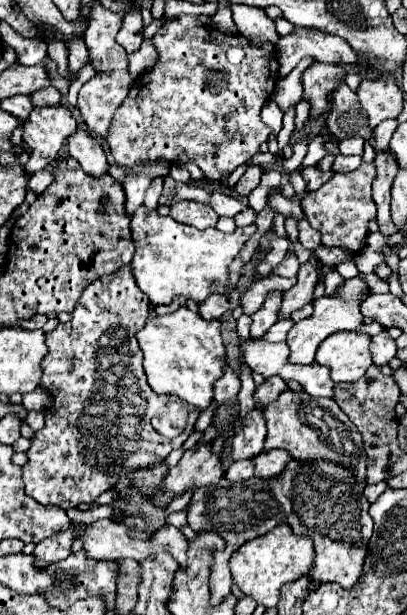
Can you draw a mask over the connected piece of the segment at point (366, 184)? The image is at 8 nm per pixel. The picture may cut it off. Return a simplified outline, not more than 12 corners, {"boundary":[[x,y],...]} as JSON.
{"boundary":[[374,162],[302,200],[324,246],[360,252],[376,218]]}

